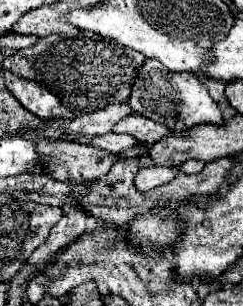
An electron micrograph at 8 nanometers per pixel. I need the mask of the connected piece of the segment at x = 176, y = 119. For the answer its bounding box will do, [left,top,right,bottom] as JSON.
[129,60,223,134]

